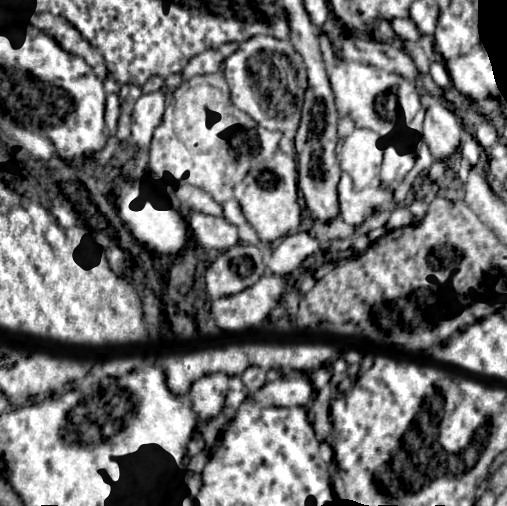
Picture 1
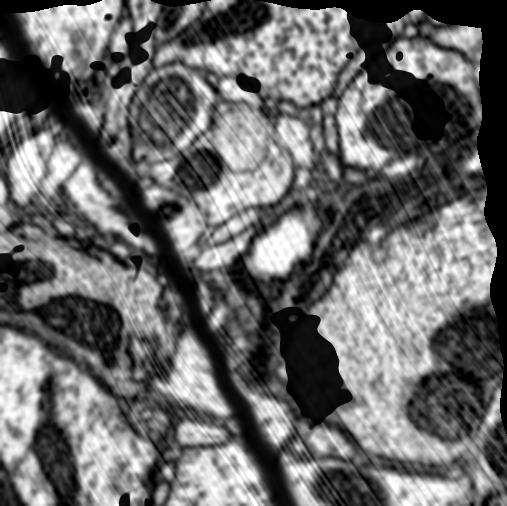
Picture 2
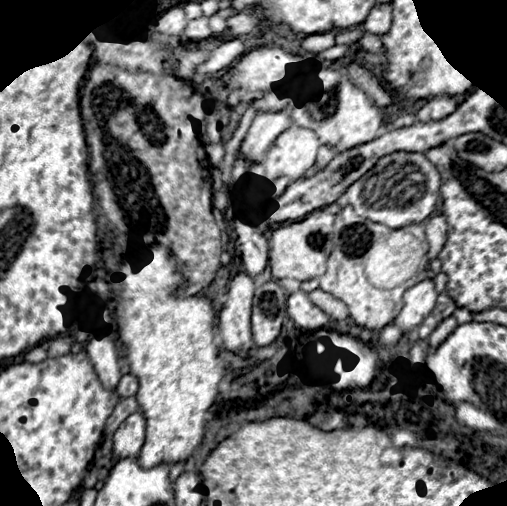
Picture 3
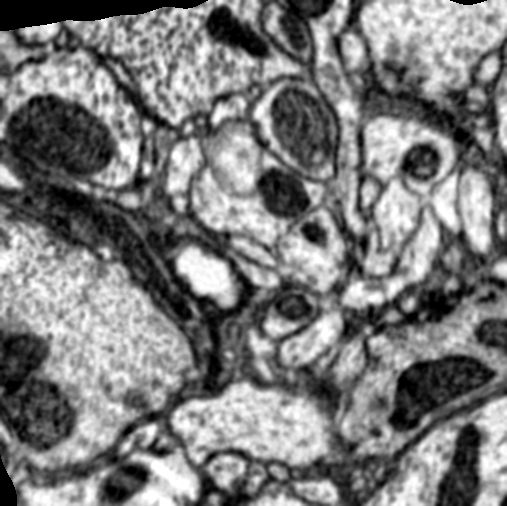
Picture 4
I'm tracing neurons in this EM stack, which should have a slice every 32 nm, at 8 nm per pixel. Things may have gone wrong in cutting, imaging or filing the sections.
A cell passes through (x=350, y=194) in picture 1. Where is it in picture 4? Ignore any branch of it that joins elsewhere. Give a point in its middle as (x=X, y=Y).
(x=375, y=260)

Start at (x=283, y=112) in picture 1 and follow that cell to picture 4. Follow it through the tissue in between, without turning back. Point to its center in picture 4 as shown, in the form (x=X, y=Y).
(x=292, y=121)

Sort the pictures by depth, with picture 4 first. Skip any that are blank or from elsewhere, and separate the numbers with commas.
4, 2, 3, 1

